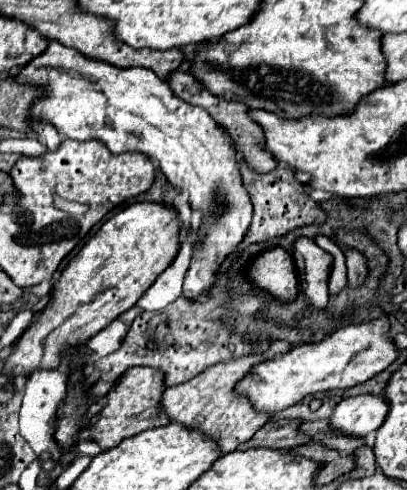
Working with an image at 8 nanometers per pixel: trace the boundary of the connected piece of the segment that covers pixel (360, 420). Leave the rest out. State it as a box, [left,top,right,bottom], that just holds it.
[329,395,389,437]

